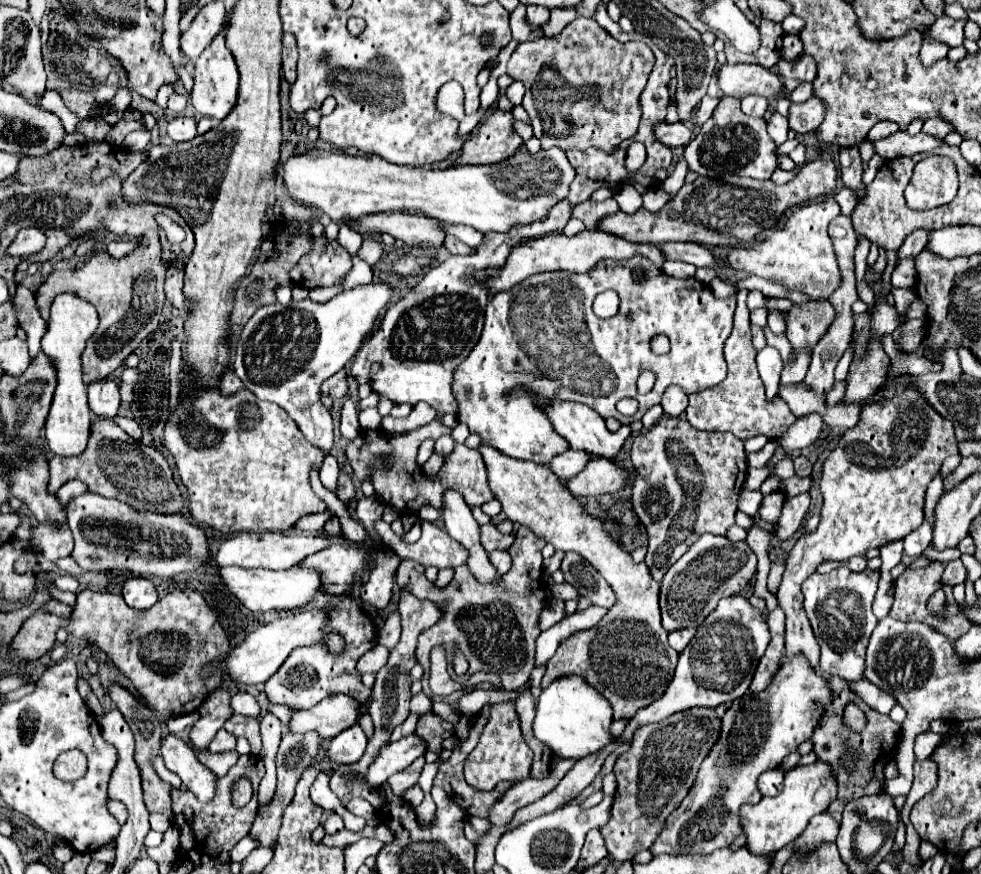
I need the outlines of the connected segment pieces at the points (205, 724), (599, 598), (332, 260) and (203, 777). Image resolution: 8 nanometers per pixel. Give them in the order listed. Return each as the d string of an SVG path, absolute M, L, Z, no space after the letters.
M218 688L214 690L206 702L198 708L200 712L200 720L194 724L192 732L190 732L190 738L192 738L192 744L198 748L198 750L206 750L210 740L216 736L216 732L224 726L224 722L234 714L232 708L230 708L230 694L224 690L224 688Z
M566 554L560 570L564 572L564 582L572 584L580 596L592 600L594 606L612 608L616 604L616 596L610 584L582 556Z
M324 234L322 238L312 240L310 252L306 252L296 262L296 266L290 270L290 278L294 284L304 288L332 286L342 280L350 268L352 256L344 248L340 248L336 240L328 242Z
M166 734L160 744L160 754L170 772L178 774L180 780L196 794L200 802L208 802L216 792L216 774L202 766L196 752L174 734Z

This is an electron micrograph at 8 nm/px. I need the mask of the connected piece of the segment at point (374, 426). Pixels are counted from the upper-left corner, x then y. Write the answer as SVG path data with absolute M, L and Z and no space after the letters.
M377 408L362 410L358 415L358 419L363 430L377 430L381 427L382 417Z

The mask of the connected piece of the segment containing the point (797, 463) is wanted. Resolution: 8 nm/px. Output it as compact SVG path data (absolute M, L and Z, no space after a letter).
M798 456L798 458L794 460L794 470L796 470L796 476L804 478L804 476L810 476L810 474L812 474L812 464L808 462L806 456Z

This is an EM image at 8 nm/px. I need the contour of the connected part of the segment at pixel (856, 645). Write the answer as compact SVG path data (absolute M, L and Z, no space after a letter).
M846 566L832 570L830 574L814 572L802 586L804 608L816 640L822 648L820 670L826 674L840 676L844 680L856 682L864 678L864 654L868 646L868 638L876 628L878 620L872 614L872 600L878 588L878 570L862 570L852 572Z

